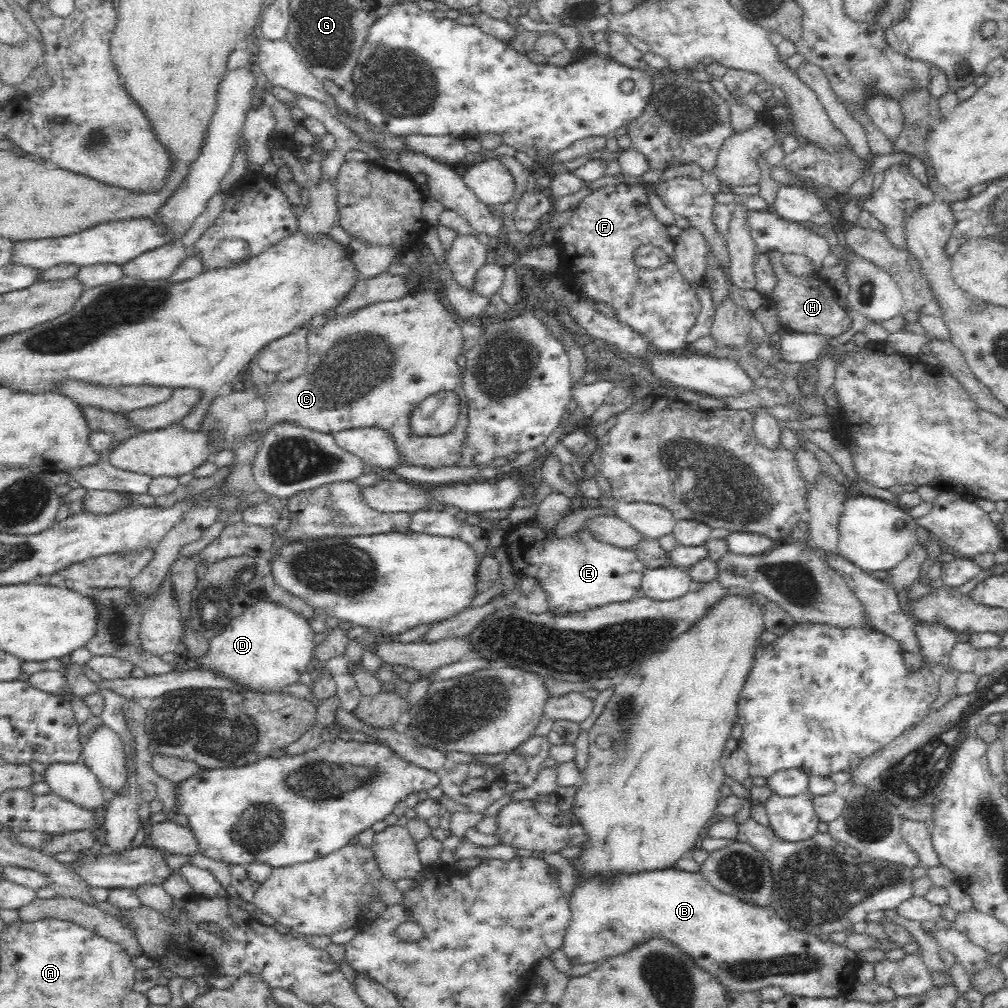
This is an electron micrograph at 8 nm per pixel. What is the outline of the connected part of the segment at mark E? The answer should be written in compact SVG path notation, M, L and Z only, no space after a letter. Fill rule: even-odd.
M533 519L522 521L515 526L504 530L503 545L511 560L514 574L530 575L536 580L542 589L546 591L549 613L554 616L566 616L566 614L580 614L594 610L600 606L606 606L615 602L626 602L633 599L634 594L641 590L641 580L647 569L637 555L622 547L600 542L591 537L591 534L579 529L571 536L557 538L553 531L544 532Z

